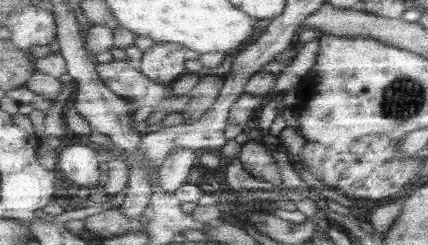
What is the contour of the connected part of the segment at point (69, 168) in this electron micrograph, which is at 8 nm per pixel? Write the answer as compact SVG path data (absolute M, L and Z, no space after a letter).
M78 144L68 146L59 152L58 168L74 186L98 185L102 171L102 155L95 146Z

